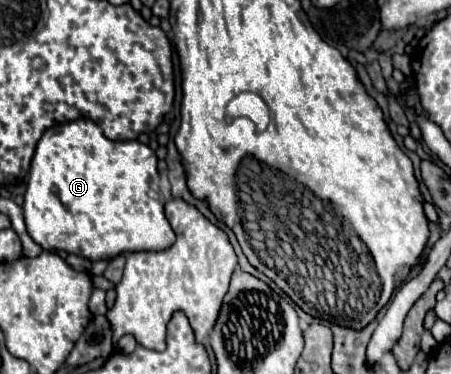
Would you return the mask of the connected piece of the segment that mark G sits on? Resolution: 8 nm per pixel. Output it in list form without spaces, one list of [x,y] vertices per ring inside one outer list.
[[[85,118],[49,128],[37,142],[29,182],[23,200],[23,216],[27,234],[43,250],[65,250],[91,262],[111,260],[117,254],[137,250],[165,250],[175,242],[173,228],[163,212],[165,198],[159,190],[159,172],[155,152],[137,142],[113,142],[103,130]]]

